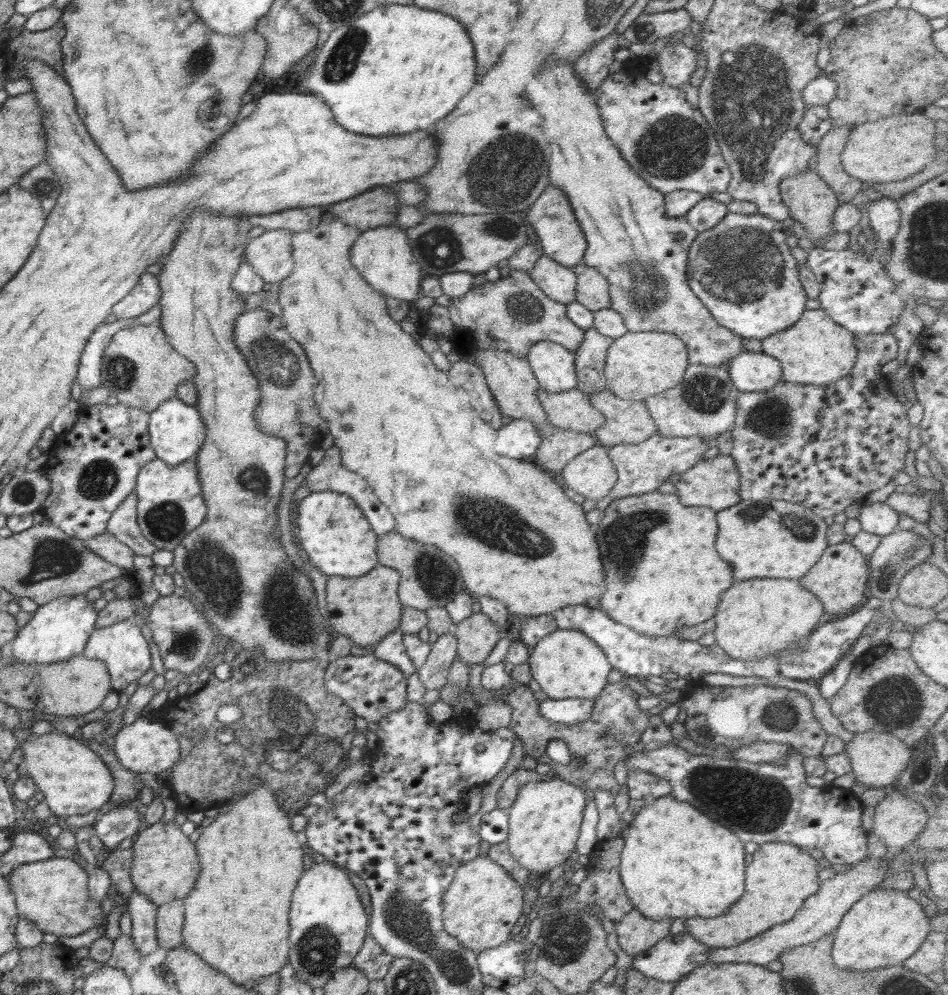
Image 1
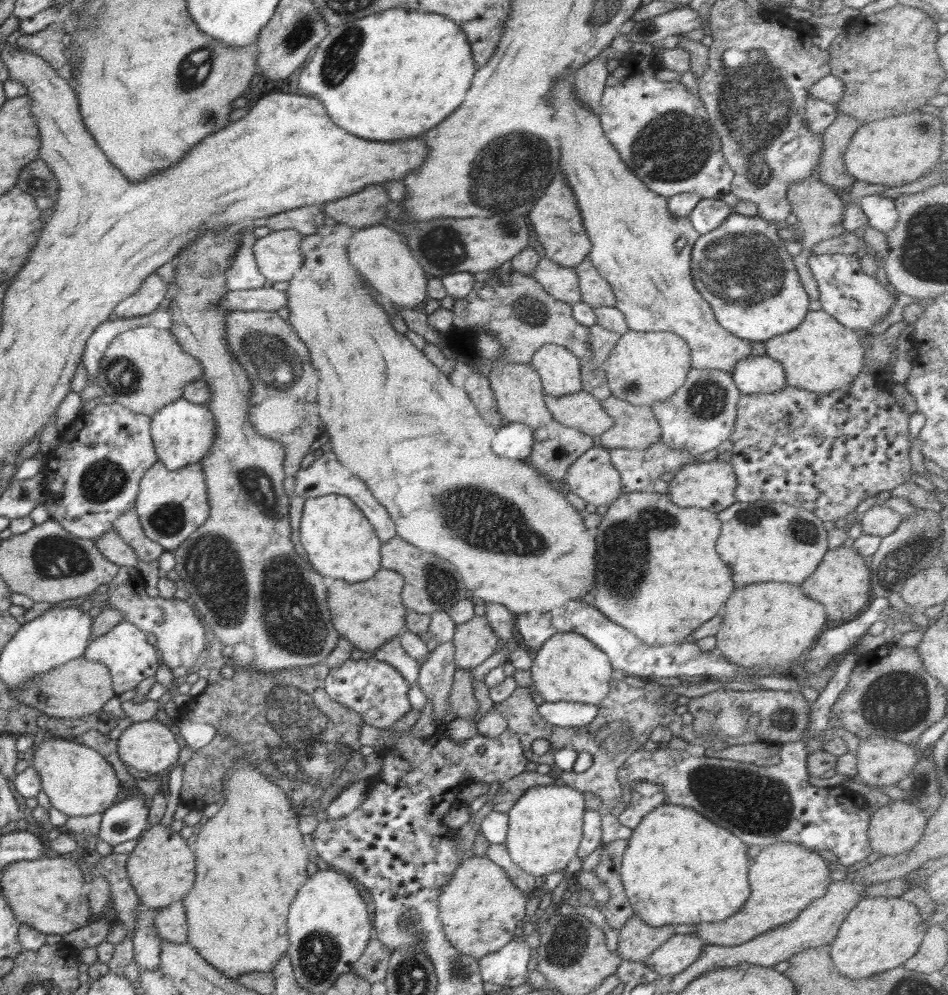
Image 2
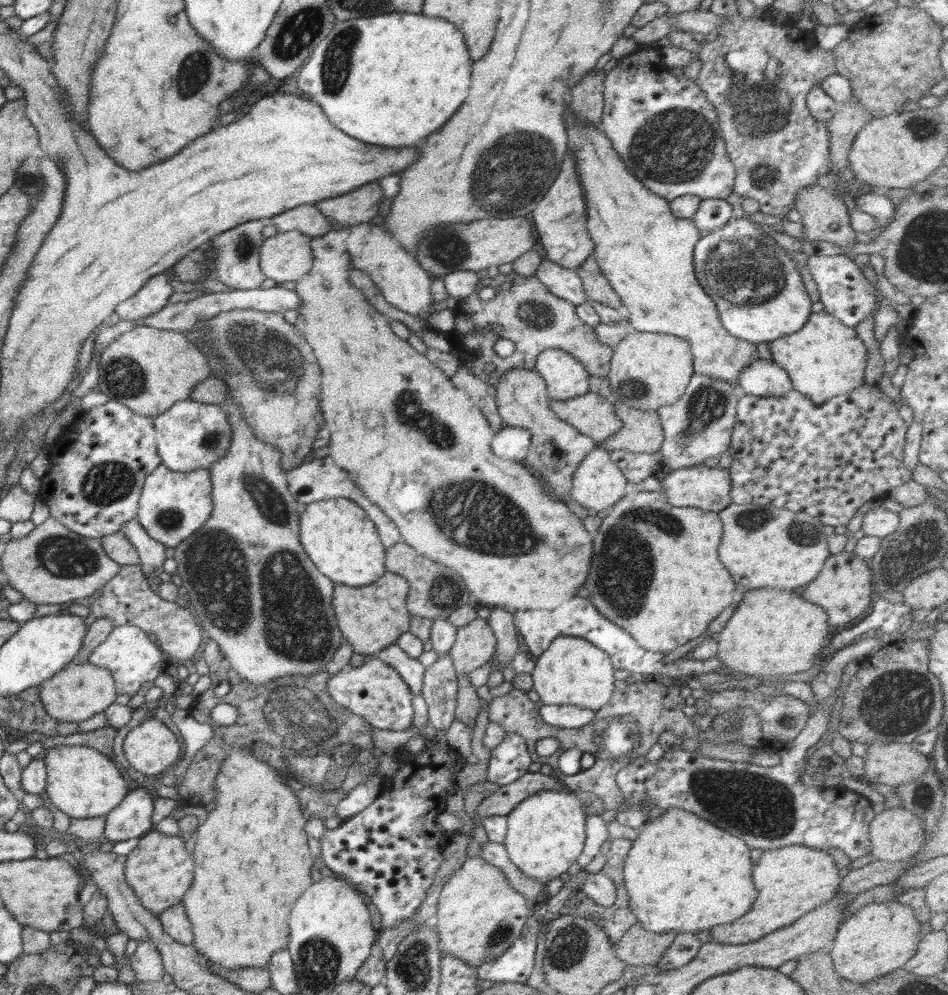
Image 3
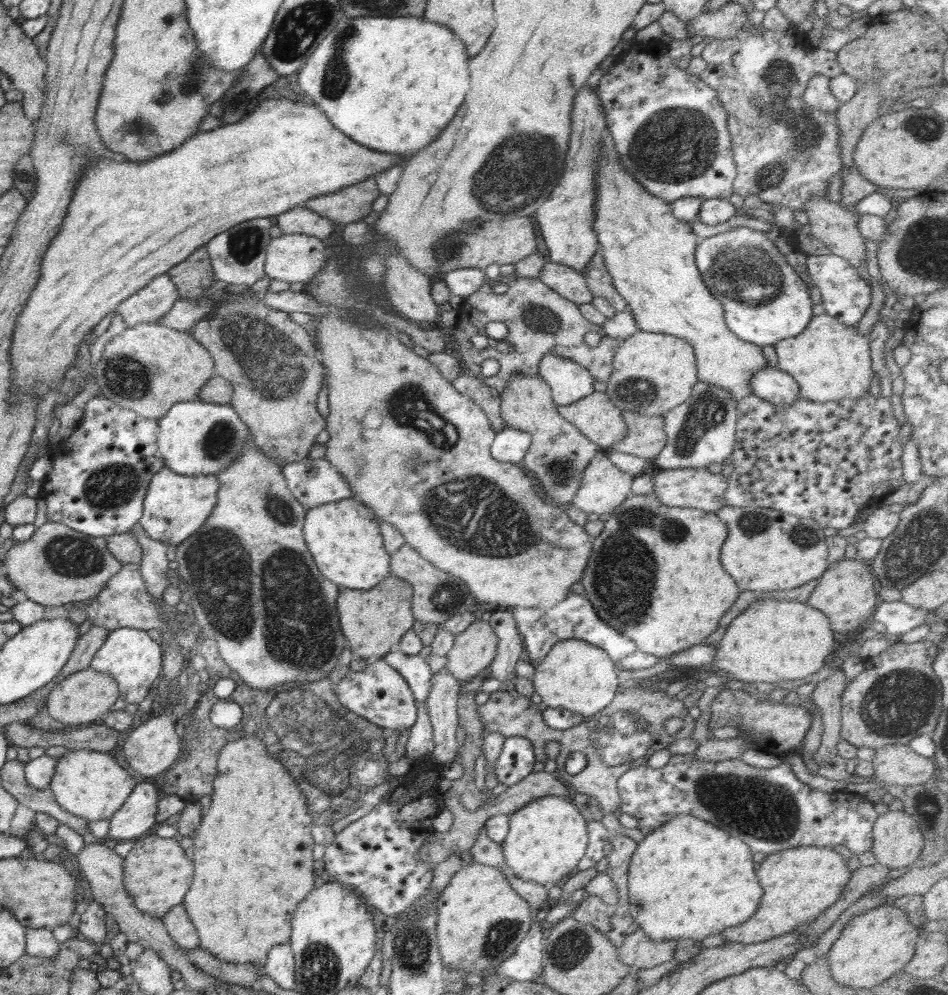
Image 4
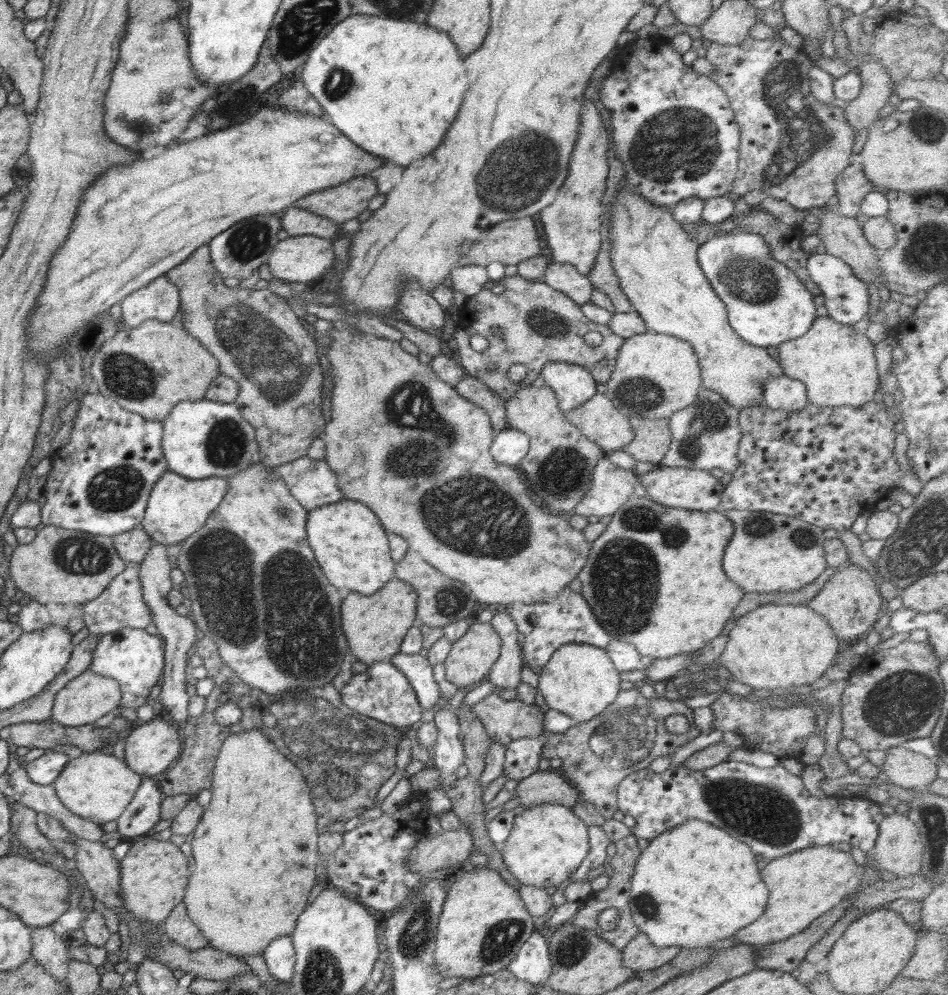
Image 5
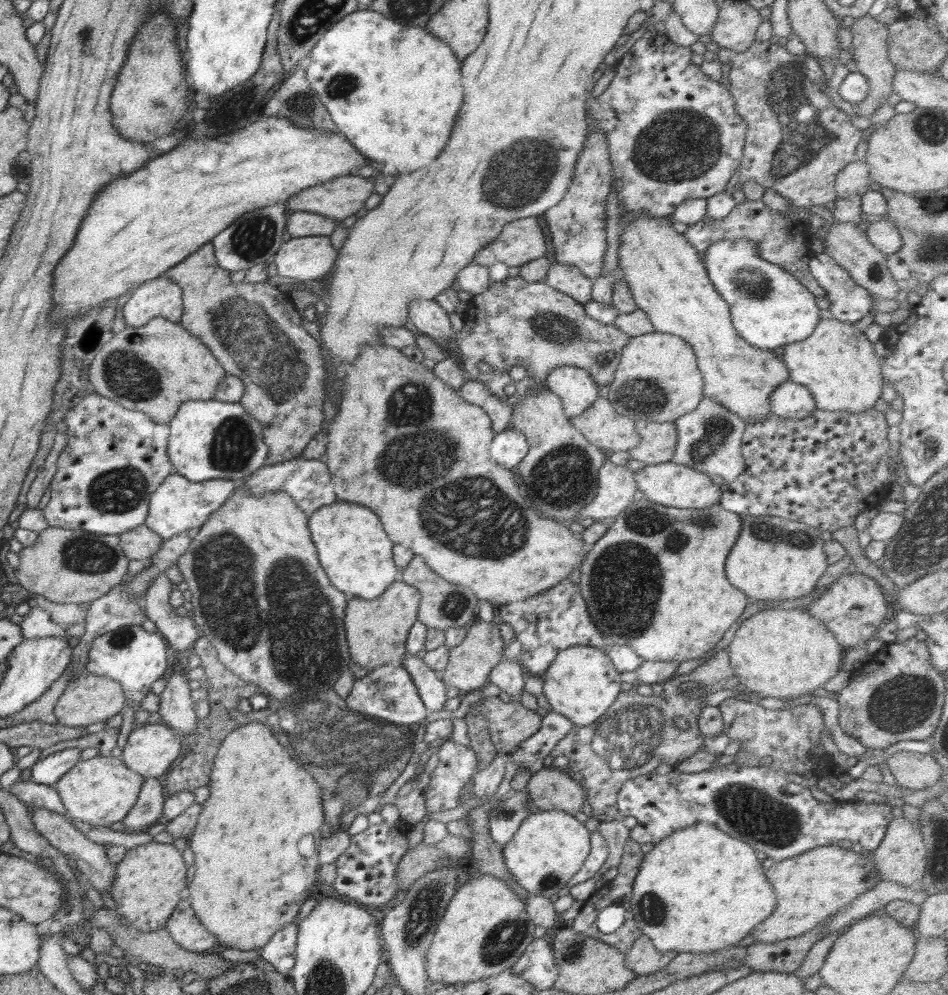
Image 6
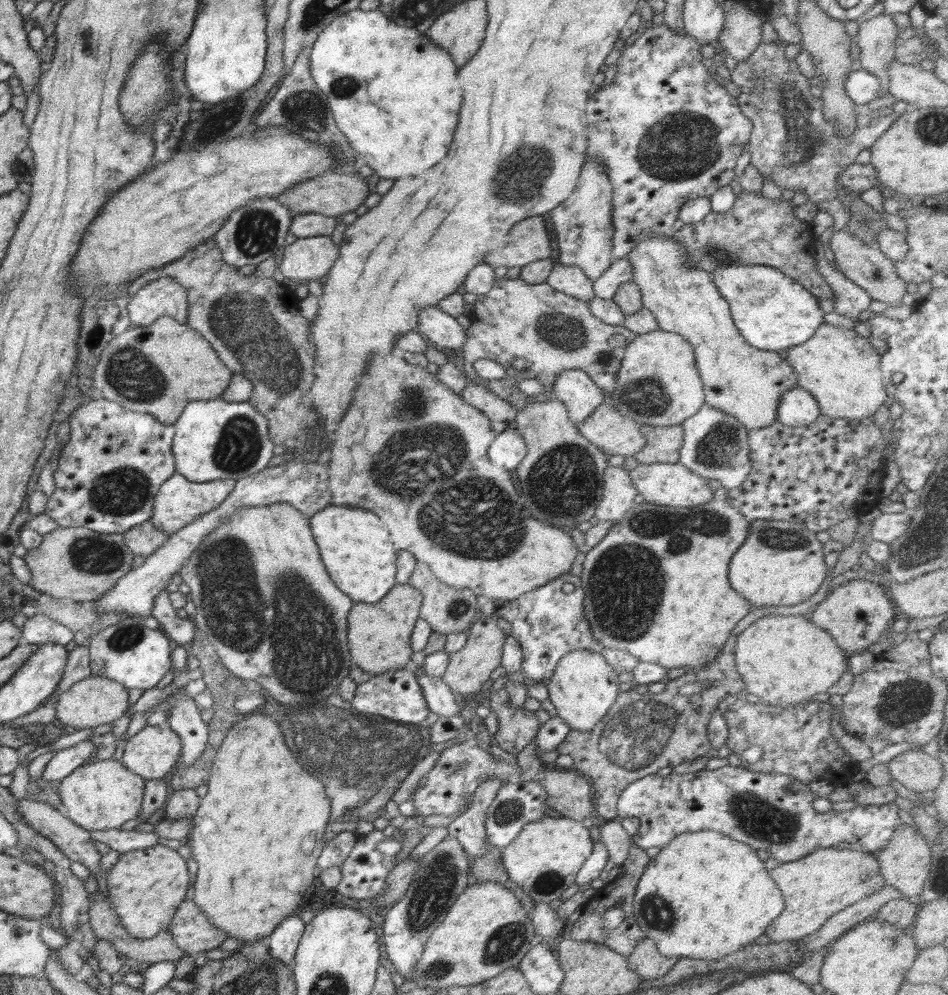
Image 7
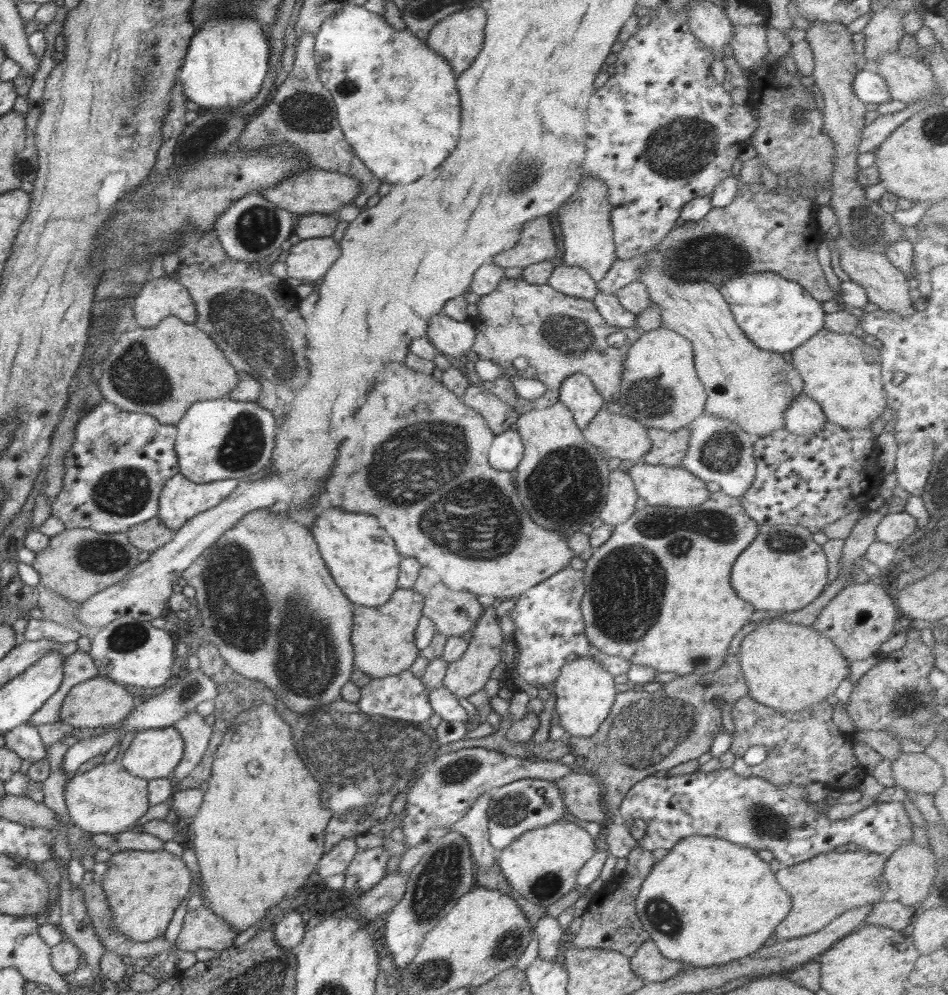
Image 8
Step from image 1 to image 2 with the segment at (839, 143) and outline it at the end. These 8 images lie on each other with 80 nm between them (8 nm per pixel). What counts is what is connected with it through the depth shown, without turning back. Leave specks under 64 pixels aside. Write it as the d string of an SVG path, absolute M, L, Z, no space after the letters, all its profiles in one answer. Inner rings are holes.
M838 114L822 133L822 154L818 163L820 181L829 187L850 191L856 181L845 165L844 155L852 135L860 128L859 120L849 114Z

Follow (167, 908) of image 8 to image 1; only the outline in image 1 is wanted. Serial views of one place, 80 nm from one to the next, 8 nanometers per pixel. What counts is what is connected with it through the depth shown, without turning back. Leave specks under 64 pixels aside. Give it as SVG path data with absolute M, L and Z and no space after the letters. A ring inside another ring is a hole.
M165 798L163 805L163 817L154 824L145 825L134 837L131 848L133 856L130 878L133 886L140 894L148 896L148 900L156 906L176 898L186 898L188 892L194 888L194 882L201 870L196 848L188 842L180 826L175 823L176 801L173 798Z

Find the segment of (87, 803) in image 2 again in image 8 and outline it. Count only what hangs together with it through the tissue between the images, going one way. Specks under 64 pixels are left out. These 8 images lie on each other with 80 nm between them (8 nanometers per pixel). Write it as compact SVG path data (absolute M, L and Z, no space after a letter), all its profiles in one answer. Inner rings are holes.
M100 763L91 770L75 775L65 784L65 803L73 824L92 833L116 834L128 831L128 826L134 824L143 816L148 808L148 779L134 776L128 772L120 763Z

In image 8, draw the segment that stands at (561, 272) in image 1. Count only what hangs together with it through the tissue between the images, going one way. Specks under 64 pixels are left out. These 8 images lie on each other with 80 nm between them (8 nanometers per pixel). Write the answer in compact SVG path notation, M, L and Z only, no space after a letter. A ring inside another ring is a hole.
M561 264L555 267L547 282L558 292L584 300L593 300L597 293L597 282L580 267Z

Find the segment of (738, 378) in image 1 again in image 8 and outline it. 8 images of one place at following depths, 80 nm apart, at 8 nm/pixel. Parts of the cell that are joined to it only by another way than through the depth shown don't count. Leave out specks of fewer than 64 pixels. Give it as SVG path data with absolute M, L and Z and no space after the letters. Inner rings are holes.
M800 394L784 412L784 429L796 436L814 436L826 420L822 408L806 394Z

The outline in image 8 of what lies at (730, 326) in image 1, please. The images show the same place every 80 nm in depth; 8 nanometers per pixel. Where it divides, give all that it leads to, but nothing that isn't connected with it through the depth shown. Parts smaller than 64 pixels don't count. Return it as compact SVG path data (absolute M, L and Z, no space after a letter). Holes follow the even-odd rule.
M772 272L734 276L720 288L737 325L758 348L772 352L792 352L825 328L822 303L810 296L797 282Z

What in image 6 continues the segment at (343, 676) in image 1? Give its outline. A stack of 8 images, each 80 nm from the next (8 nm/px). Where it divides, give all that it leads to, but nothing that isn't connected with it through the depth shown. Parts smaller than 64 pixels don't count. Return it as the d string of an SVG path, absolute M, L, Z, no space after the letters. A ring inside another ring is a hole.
M394 663L373 668L365 678L355 680L345 703L356 712L413 727L422 722L430 712L422 702L411 674L400 664Z

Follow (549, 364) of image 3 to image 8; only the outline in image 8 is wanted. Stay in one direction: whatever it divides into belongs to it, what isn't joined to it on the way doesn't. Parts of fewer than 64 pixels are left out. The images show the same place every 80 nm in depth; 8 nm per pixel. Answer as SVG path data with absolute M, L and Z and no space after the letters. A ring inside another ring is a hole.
M574 373L562 382L559 402L572 412L574 422L581 429L606 406L593 382L580 373Z

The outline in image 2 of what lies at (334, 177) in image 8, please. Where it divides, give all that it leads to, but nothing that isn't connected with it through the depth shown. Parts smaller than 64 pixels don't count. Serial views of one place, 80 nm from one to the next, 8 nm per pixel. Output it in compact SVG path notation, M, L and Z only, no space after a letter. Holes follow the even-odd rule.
M376 184L376 186L364 188L362 192L348 196L348 198L328 202L324 212L330 218L334 218L336 222L342 222L346 226L356 226L357 229L360 229L380 224L388 212L388 208L386 208L388 202L390 200L388 200L386 188ZM376 212L378 212L378 218L372 218Z

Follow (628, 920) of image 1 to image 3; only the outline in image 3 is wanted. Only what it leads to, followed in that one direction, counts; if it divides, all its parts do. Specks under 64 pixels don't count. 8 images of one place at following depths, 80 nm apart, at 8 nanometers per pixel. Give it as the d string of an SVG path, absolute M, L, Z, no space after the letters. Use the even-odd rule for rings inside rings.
M639 923L630 926L615 944L615 954L628 966L655 965L671 946L676 930L655 933Z

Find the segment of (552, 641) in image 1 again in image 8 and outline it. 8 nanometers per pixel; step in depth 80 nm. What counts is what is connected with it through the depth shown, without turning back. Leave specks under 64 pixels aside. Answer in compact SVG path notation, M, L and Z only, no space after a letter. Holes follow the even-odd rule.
M576 658L564 664L554 681L554 694L557 694L554 714L560 718L559 725L570 736L595 735L614 704L617 693L614 685L613 676L597 660Z

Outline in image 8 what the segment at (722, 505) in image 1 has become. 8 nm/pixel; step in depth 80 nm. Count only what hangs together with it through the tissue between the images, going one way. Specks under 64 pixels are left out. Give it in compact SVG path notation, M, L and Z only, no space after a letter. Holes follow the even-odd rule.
M640 460L630 468L628 474L632 477L640 498L643 498L649 506L694 508L706 502L710 497L706 483L682 466L653 465Z

